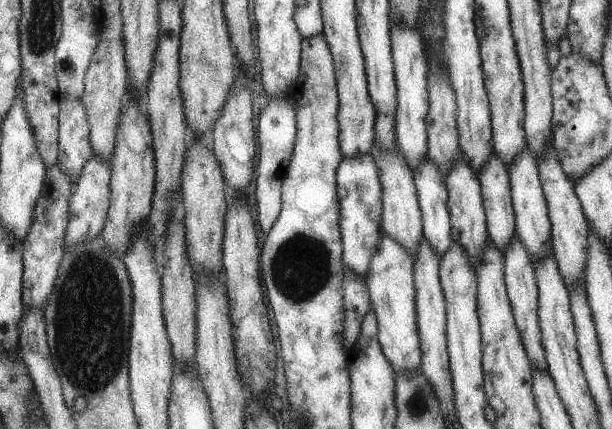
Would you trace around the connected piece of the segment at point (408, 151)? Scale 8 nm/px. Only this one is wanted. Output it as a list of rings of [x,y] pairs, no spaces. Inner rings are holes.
[[[396,21],[390,27],[389,37],[396,93],[396,111],[394,112],[395,144],[406,159],[406,167],[410,171],[414,171],[418,167],[418,163],[424,159],[427,150],[426,123],[424,123],[428,111],[427,61],[422,47],[422,40],[415,29],[400,23],[400,21]]]

